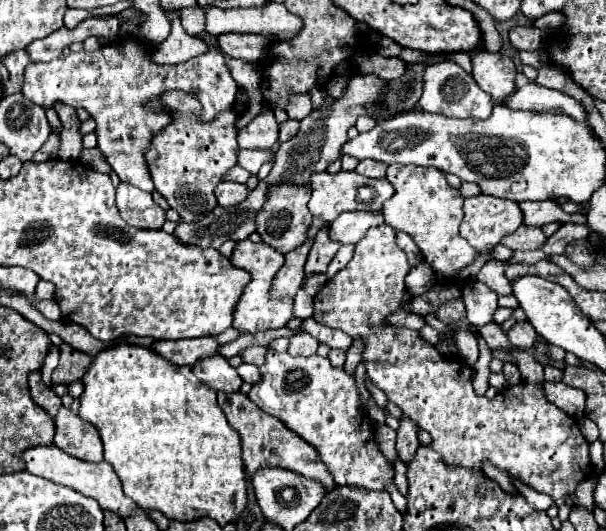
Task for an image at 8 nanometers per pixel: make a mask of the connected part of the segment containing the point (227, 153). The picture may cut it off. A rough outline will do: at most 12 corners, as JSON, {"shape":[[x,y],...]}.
{"shape":[[170,92],[174,124],[146,152],[156,190],[180,220],[216,208],[236,166],[234,110],[200,122],[198,100]]}

